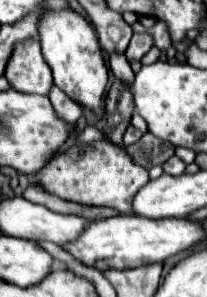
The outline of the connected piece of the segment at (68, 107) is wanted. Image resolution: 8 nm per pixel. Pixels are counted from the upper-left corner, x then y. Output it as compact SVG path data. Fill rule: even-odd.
M52 86L52 94L50 94L50 102L54 106L54 112L56 116L60 116L62 120L66 120L68 124L76 122L80 116L82 116L82 106L72 102L58 86Z

